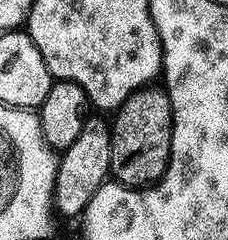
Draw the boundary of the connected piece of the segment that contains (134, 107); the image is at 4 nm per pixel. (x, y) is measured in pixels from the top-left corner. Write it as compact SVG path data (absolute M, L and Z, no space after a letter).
M160 86L139 88L116 109L111 117L110 127L112 129L111 179L128 188L148 188L151 184L158 183L170 162L172 103L167 91Z

